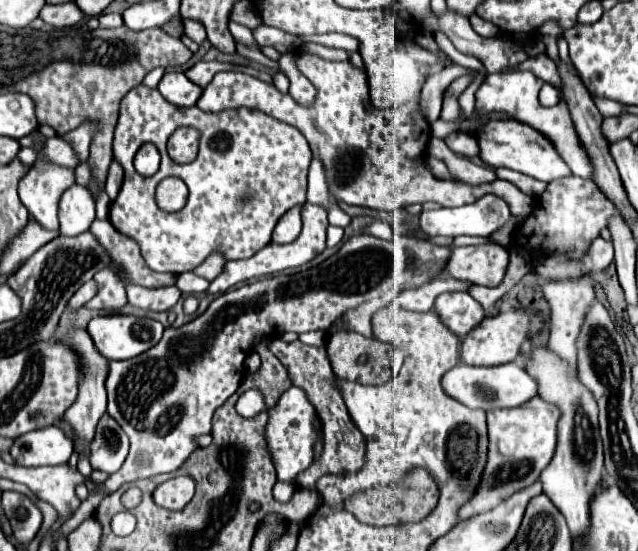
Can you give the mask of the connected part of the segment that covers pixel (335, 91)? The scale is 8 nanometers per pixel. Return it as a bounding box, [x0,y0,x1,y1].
[197,54,535,218]

